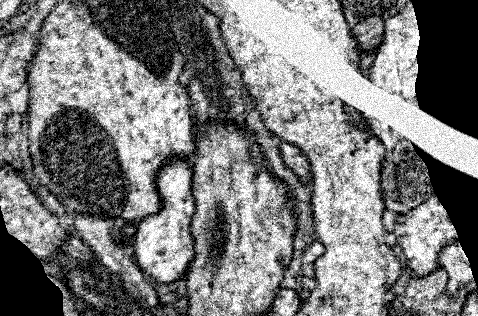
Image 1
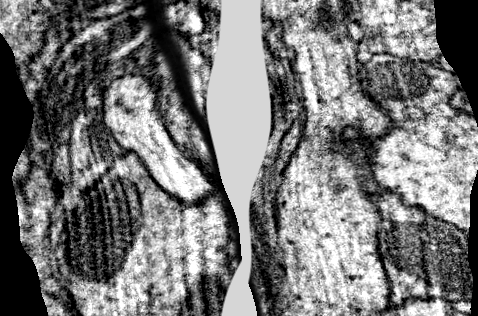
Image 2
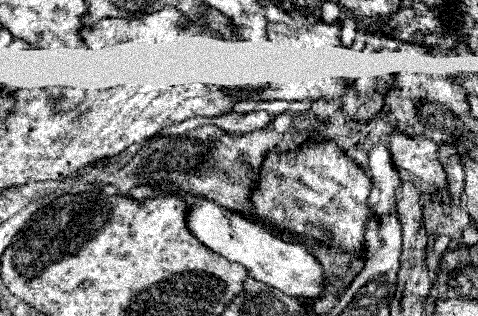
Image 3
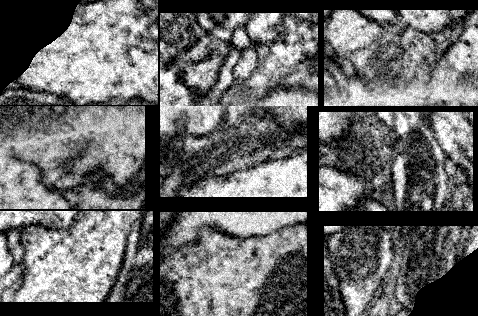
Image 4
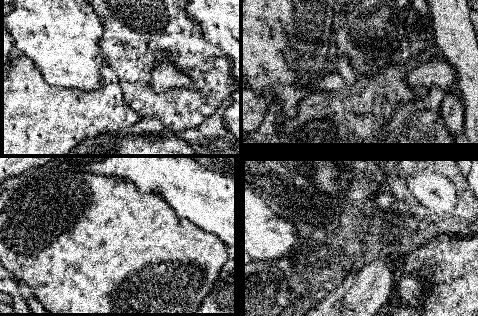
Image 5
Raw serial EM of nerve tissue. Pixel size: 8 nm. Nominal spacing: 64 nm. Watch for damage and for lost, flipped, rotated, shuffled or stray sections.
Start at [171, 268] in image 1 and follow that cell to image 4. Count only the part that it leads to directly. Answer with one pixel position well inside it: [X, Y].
[268, 190]

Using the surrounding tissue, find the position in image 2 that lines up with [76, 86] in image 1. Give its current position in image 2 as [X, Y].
[122, 291]

